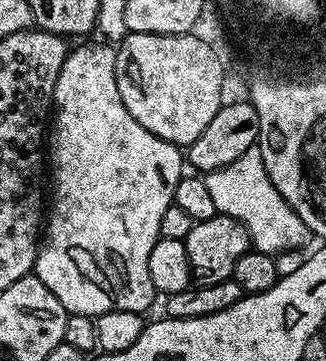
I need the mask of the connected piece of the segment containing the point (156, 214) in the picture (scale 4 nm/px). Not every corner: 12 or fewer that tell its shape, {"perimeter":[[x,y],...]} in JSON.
{"perimeter":[[73,46],[34,273],[69,315],[147,312],[186,167]]}

